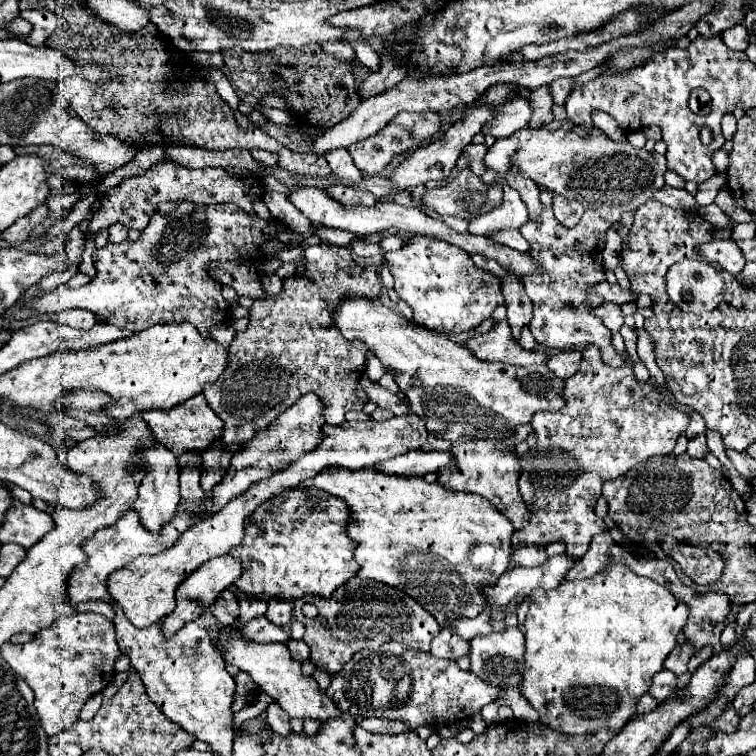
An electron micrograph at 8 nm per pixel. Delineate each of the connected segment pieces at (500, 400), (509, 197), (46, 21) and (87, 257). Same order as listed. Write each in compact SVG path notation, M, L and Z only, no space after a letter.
M366 296L344 298L336 308L332 308L334 326L348 340L360 340L368 350L382 362L386 372L392 372L396 384L408 398L408 406L414 414L426 420L430 434L438 438L458 442L458 440L506 440L514 436L514 428L520 424L530 424L536 412L556 412L566 406L564 398L564 380L554 378L552 370L546 364L540 366L508 366L502 362L480 360L466 344L458 344L444 334L426 330L406 320L388 308L382 300L370 300Z
M503 186L504 200L500 206L490 210L488 214L482 214L474 218L468 226L470 234L482 234L482 236L492 236L498 230L506 228L520 228L522 224L528 222L528 210L524 202L520 200L518 192L512 190L510 186Z
M22 10L20 16L26 18L28 22L32 22L32 26L34 26L34 34L28 40L28 44L34 44L34 46L42 46L46 42L46 38L58 26L58 18L50 10Z
M86 232L86 248L84 248L84 254L82 254L80 272L84 272L90 278L94 278L94 274L96 274L96 266L94 266L92 256L94 256L94 234Z

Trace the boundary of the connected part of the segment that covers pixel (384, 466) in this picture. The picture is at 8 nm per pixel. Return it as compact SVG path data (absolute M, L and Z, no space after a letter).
M410 450L406 454L394 456L386 462L374 464L372 468L382 470L382 472L390 472L390 474L402 474L402 476L414 476L414 474L424 476L426 472L438 472L442 466L448 466L452 462L454 462L454 456L450 452Z

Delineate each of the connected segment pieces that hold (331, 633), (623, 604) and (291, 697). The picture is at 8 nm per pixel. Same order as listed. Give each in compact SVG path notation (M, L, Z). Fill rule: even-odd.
M352 578L350 582L346 582L346 586L334 590L330 598L310 596L310 602L318 606L318 618L306 618L302 614L304 602L308 600L294 600L294 616L306 626L302 640L310 646L310 662L316 668L324 668L328 674L340 672L354 652L364 648L378 648L384 642L392 640L408 648L428 652L432 638L440 632L440 624L434 620L434 616L428 614L414 598L402 594L402 590L374 580ZM324 620L328 622L328 628L322 626Z
M614 564L588 580L564 580L554 590L534 590L524 620L526 670L520 692L540 714L540 724L560 734L584 736L602 728L618 732L636 714L640 696L652 686L652 676L662 670L686 618L684 602L676 600L664 586L636 576L622 564Z
M226 626L218 628L218 650L222 658L238 666L242 672L248 672L252 680L272 698L276 698L282 708L290 714L290 718L316 718L316 720L326 720L332 716L342 716L342 712L330 702L326 694L318 690L318 684L312 676L304 676L300 666L302 662L294 660L288 646L284 642L270 642L270 644L258 644L252 640L244 640L236 630L226 630Z

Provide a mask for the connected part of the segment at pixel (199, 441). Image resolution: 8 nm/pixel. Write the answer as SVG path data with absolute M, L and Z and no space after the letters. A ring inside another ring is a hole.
M202 394L192 396L190 400L170 408L170 410L148 410L142 412L142 418L146 418L146 424L154 432L154 438L162 442L168 450L172 450L176 456L186 450L204 450L214 440L222 436L224 422L218 418L218 414L212 412L212 408L206 404Z

